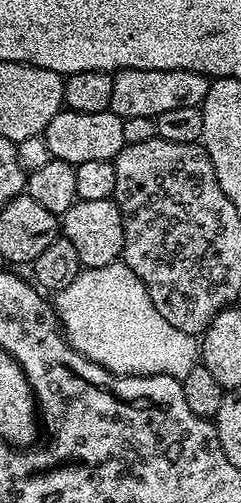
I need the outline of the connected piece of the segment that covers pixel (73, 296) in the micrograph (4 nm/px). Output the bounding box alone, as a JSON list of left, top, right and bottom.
[55,262,199,378]

